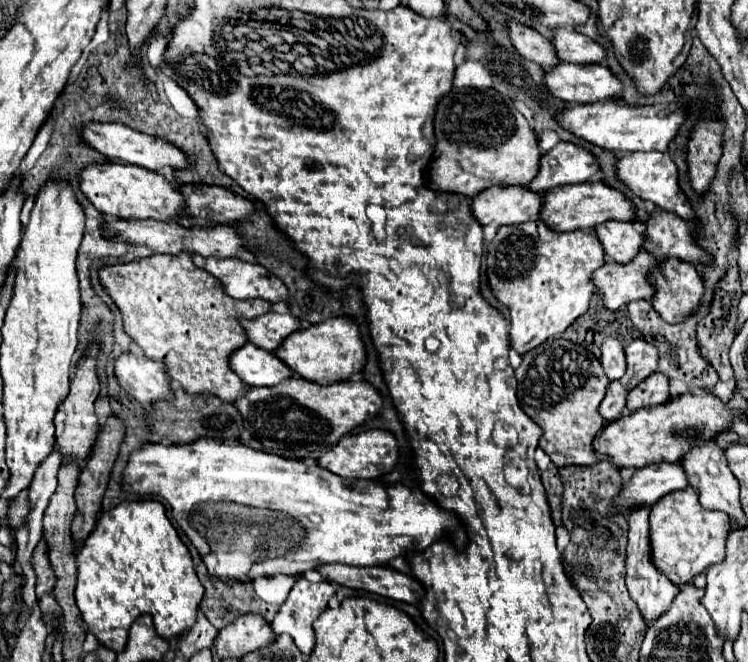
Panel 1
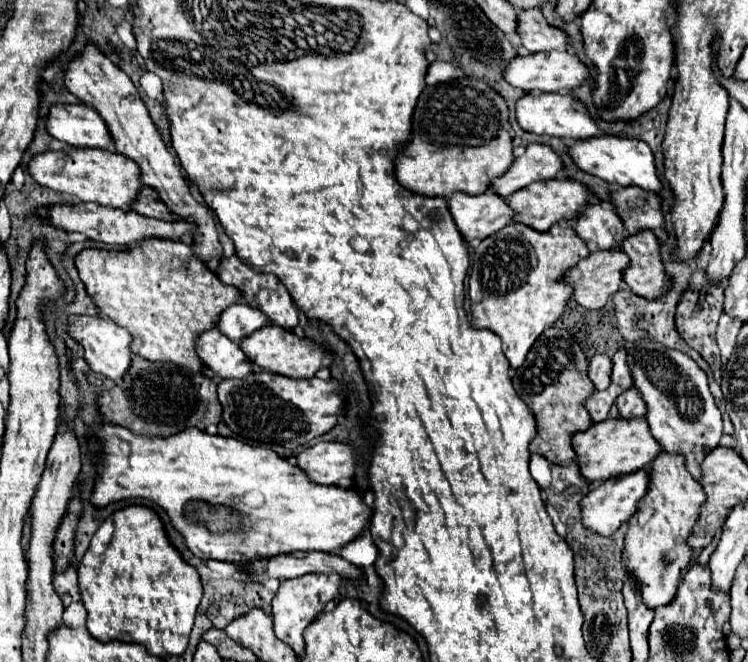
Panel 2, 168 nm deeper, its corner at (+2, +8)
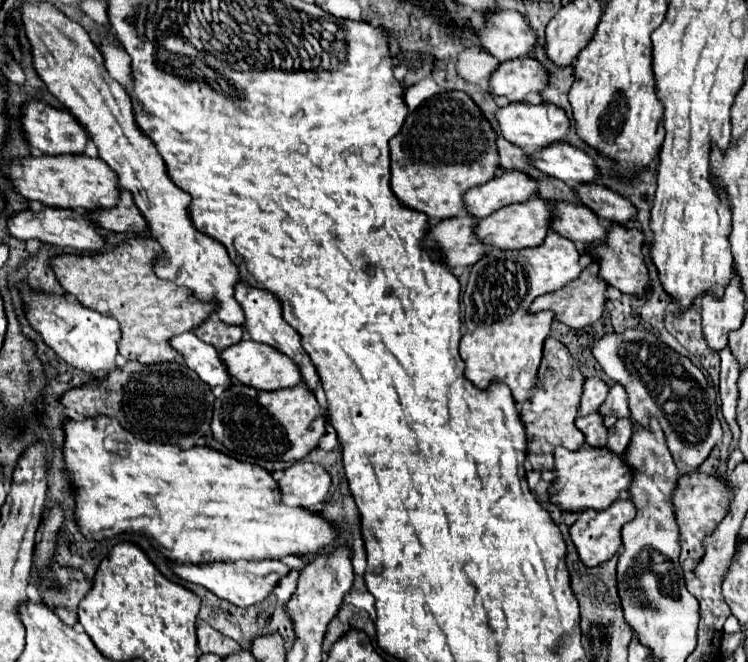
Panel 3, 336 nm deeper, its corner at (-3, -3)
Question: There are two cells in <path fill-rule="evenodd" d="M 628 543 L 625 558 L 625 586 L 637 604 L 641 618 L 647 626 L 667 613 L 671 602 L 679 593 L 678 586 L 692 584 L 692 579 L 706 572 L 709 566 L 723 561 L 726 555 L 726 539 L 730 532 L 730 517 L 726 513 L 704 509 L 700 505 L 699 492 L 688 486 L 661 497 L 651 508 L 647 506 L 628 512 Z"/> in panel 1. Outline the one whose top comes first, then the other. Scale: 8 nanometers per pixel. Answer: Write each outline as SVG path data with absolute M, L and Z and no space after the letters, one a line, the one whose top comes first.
M688 486L685 489L674 490L661 497L650 508L650 546L651 562L664 577L675 586L692 584L692 579L706 572L709 566L723 561L726 555L726 539L730 532L730 517L726 513L704 509L700 505L699 492Z
M647 506L628 512L629 532L625 558L625 586L637 604L641 618L647 626L652 625L654 621L659 620L659 617L667 613L671 602L679 593L678 586L675 586L667 577L659 573L659 570L651 562L649 516L650 508Z

